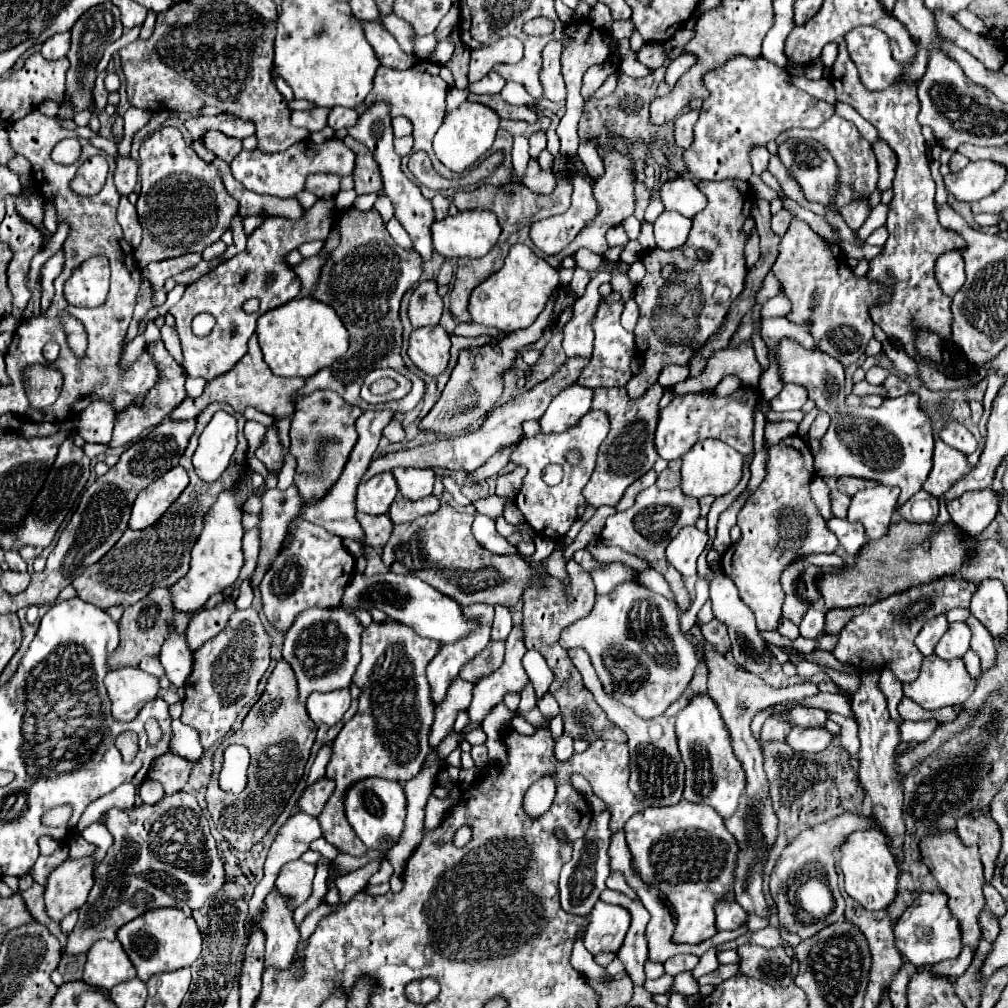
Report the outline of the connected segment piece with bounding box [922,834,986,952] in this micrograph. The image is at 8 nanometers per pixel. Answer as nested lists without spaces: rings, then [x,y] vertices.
[[[930,834],[922,840],[922,858],[930,868],[932,876],[938,880],[940,888],[950,896],[948,906],[954,918],[958,920],[958,926],[962,932],[962,946],[970,946],[976,952],[982,940],[982,928],[978,918],[986,908],[986,898],[982,892],[984,874],[982,874],[982,862],[980,862],[978,850],[966,848],[960,842],[958,834]]]

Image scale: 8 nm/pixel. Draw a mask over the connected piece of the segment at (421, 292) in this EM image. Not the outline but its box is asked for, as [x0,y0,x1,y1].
[408,280,442,328]

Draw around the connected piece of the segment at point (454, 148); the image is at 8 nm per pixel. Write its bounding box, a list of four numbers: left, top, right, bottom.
[434,102,500,172]

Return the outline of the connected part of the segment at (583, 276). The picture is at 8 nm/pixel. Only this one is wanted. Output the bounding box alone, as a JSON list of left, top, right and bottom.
[570,268,590,296]

